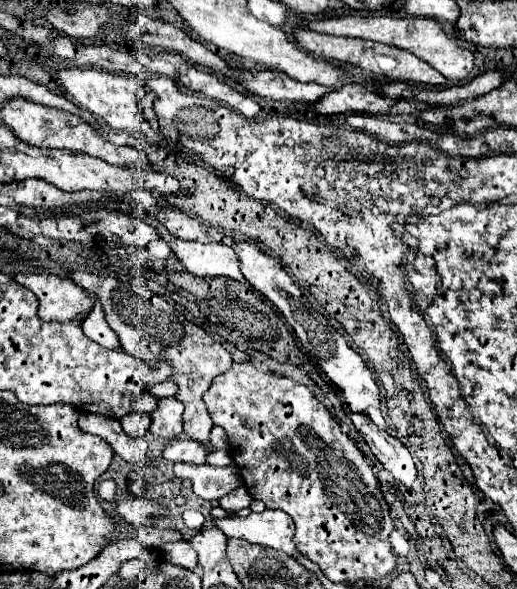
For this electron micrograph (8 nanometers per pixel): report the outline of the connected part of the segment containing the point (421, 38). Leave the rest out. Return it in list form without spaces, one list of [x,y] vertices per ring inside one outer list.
[[[330,17],[314,23],[304,23],[304,27],[316,29],[318,33],[330,33],[330,35],[342,35],[342,37],[360,37],[360,39],[372,39],[378,43],[394,45],[400,49],[406,49],[426,63],[430,63],[434,69],[438,69],[446,79],[452,81],[462,81],[470,75],[474,67],[474,53],[470,49],[460,47],[452,37],[446,35],[444,27],[436,19],[426,19],[426,17]]]

